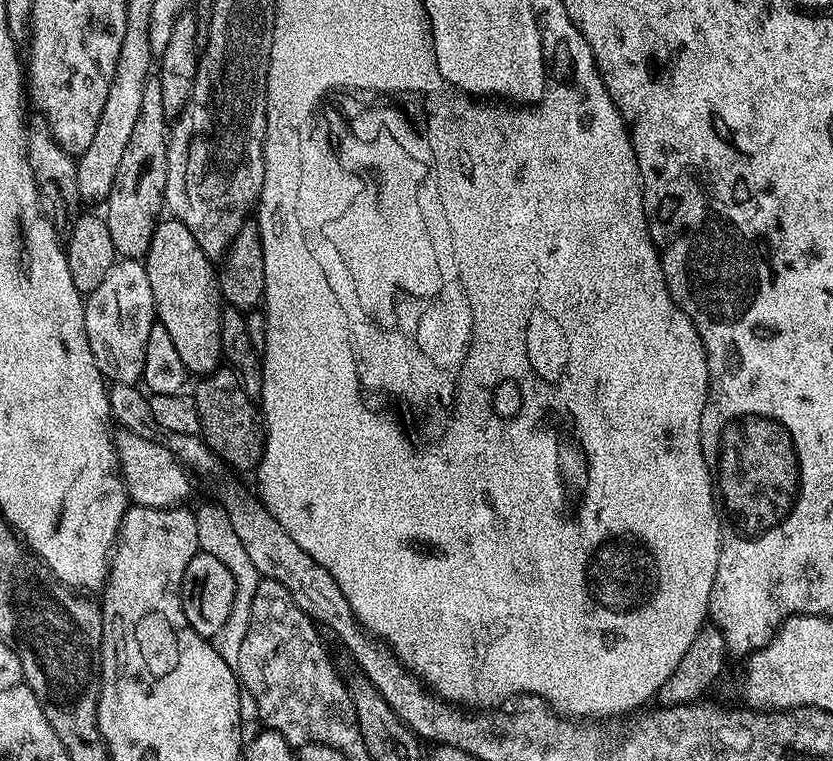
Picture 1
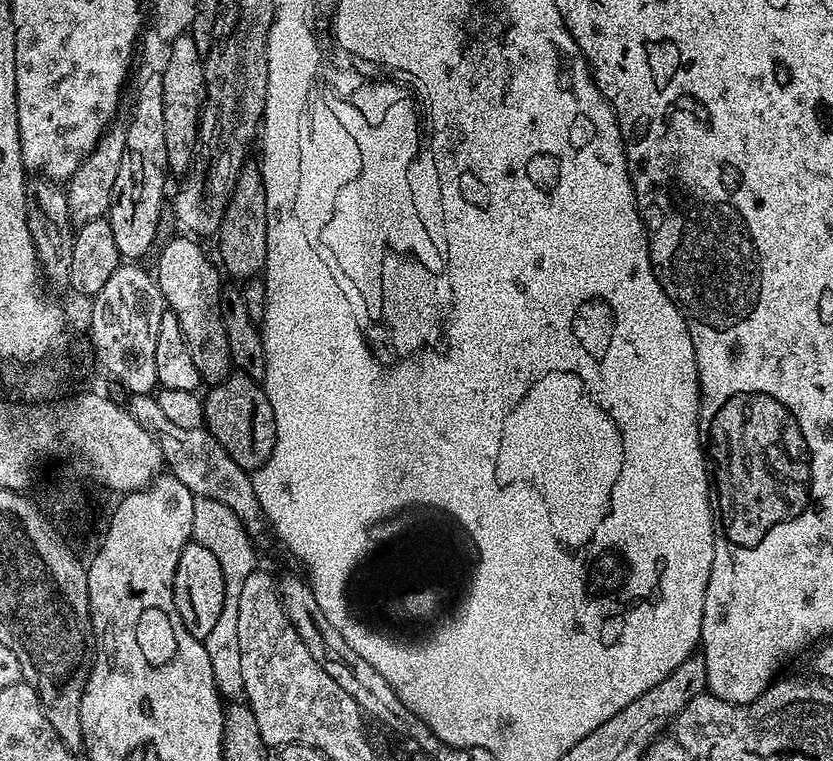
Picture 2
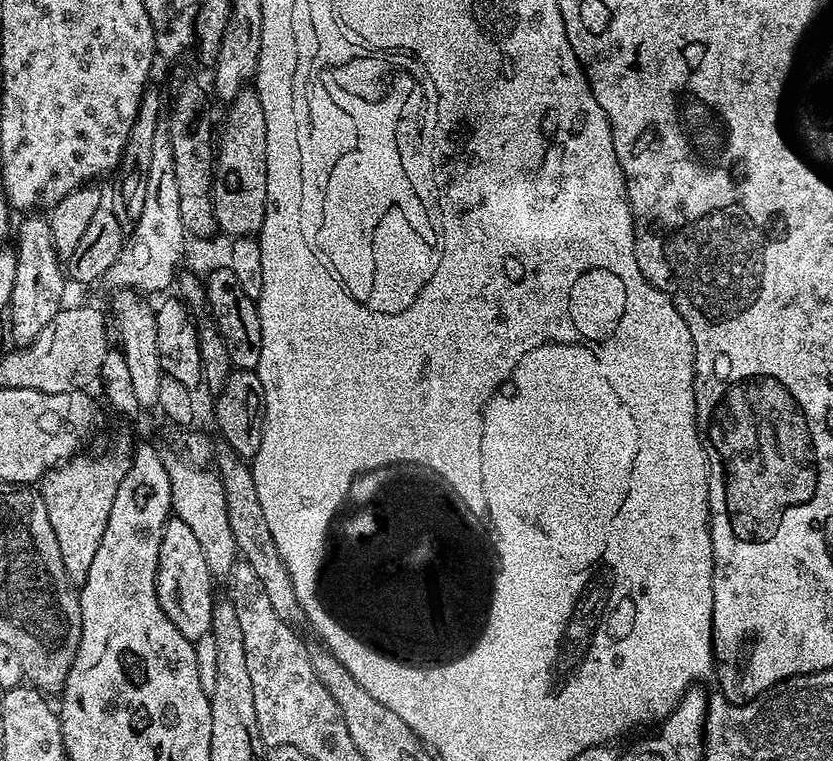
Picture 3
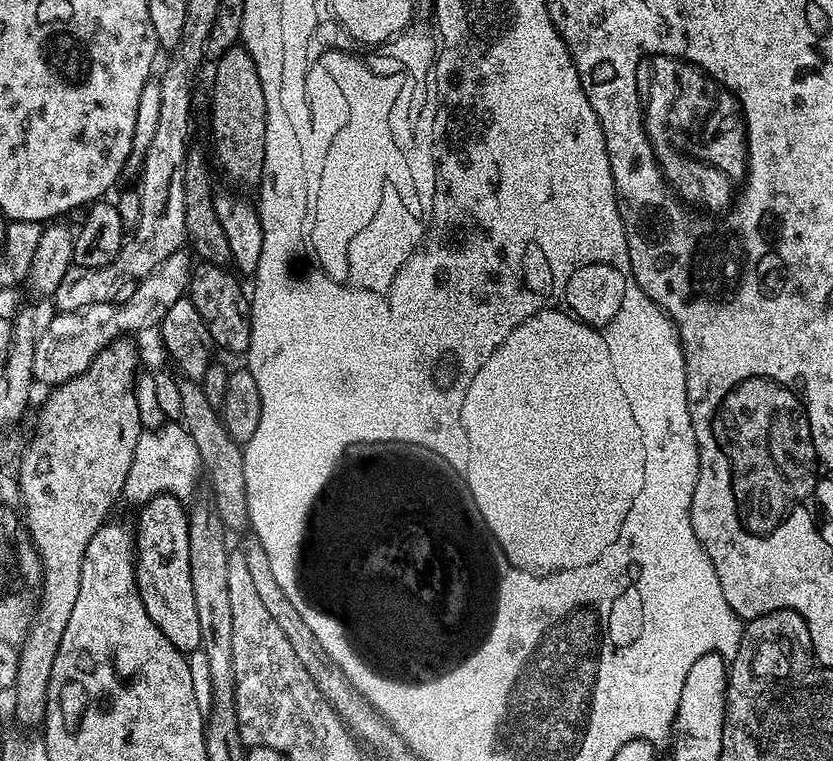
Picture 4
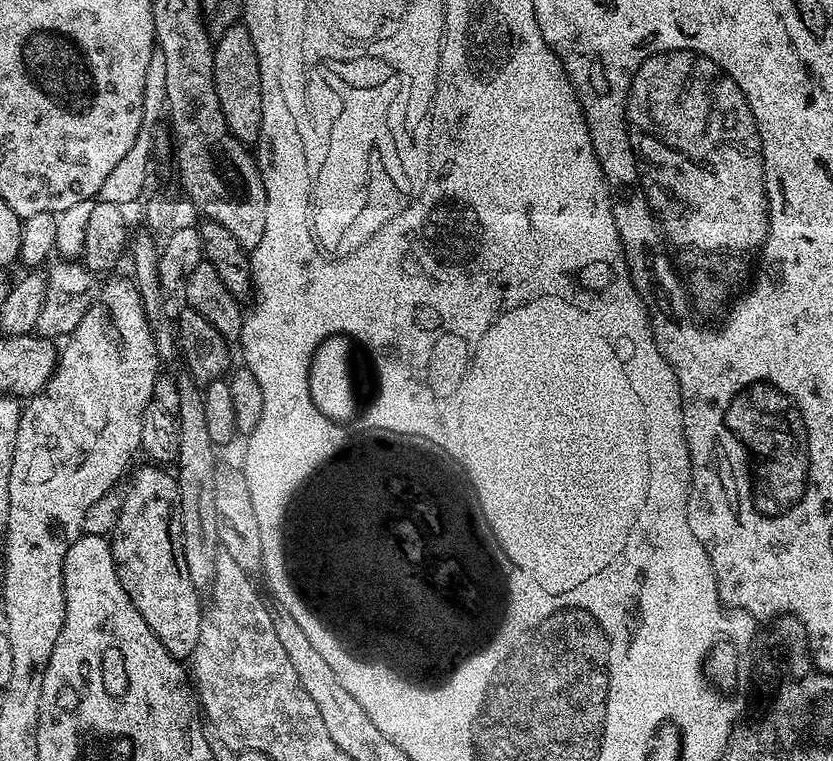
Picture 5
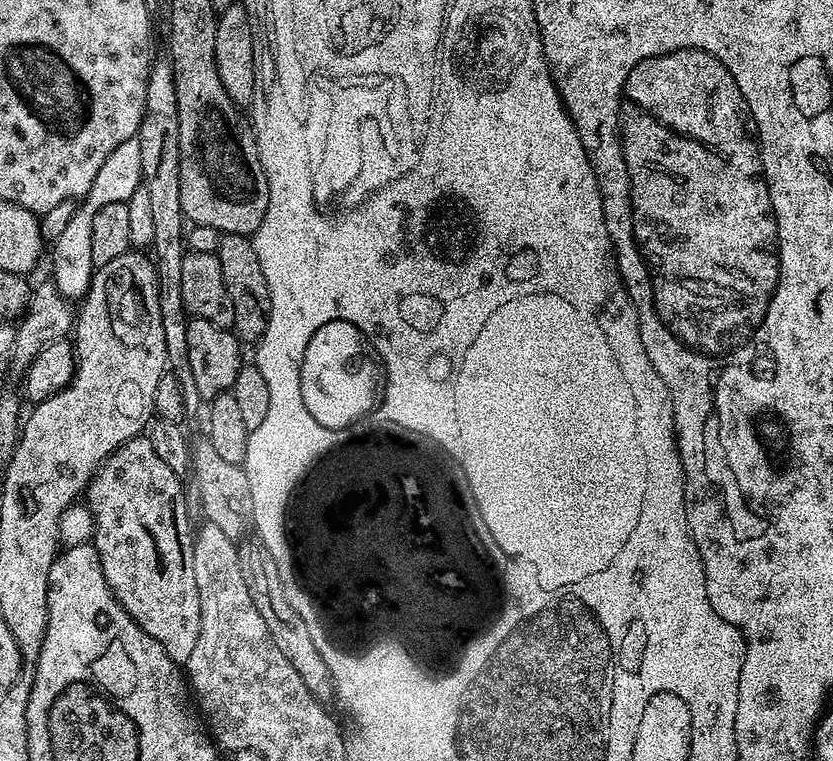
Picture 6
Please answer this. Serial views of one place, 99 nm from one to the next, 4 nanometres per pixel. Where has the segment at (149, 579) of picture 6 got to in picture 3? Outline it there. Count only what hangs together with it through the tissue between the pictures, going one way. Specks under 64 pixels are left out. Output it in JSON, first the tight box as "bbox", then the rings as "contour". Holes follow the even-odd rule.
{"bbox":[156,515,214,642],"contour":[[[173,515],[162,530],[162,542],[158,546],[158,570],[156,571],[156,594],[166,618],[178,626],[180,633],[193,642],[211,633],[211,616],[214,605],[212,598],[212,583],[214,577],[206,566],[206,554],[202,554],[202,546],[198,538],[194,538],[194,530],[182,522],[182,518]]]}

